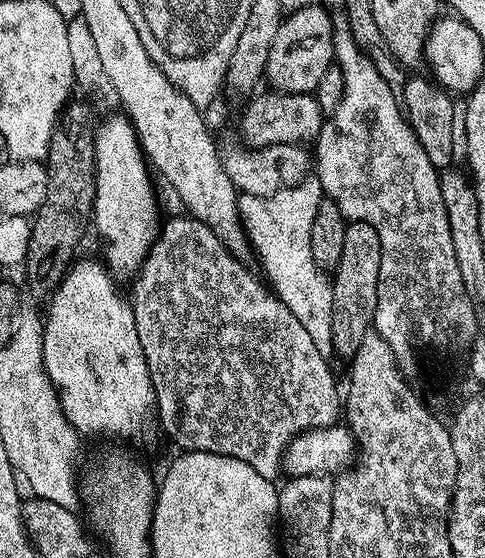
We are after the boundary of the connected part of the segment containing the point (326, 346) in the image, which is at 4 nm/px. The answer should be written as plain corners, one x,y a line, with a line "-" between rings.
308,174
300,184
277,190
268,196
244,196
239,198
239,216
251,242
254,255
259,255
262,275
272,292
301,322
301,326
313,338
313,346
321,354
330,357
335,352
333,338
333,290
332,281
324,269
317,266
309,242
313,230
313,218
317,206
324,199
323,187
318,176

